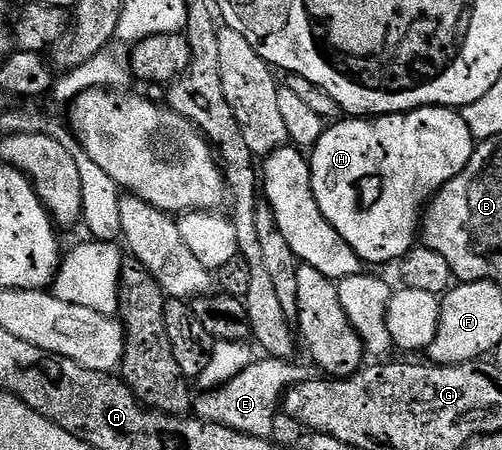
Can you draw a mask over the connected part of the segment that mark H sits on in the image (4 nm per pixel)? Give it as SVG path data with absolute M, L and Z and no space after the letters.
M422 106L420 110L409 110L405 114L351 116L346 120L348 122L339 120L328 125L323 131L321 140L317 140L317 144L310 151L311 183L313 184L315 199L325 216L325 220L347 241L349 248L353 248L353 252L358 256L360 263L391 261L394 263L396 260L402 259L403 255L410 252L416 245L417 235L421 230L421 219L425 213L427 203L439 193L440 188L446 182L456 178L467 167L469 160L475 155L477 140L469 132L469 124L465 124L462 113L449 106Z

